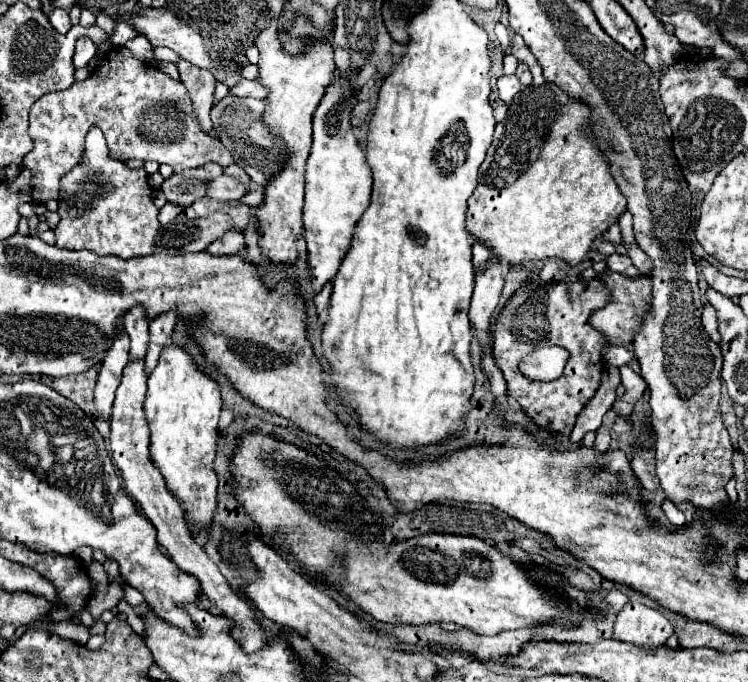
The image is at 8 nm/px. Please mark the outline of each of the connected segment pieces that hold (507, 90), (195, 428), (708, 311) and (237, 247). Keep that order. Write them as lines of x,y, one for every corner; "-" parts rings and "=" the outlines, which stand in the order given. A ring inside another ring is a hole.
502,75
498,79
498,93
504,103
510,103
518,91
520,91
520,81
516,75
=
170,343
162,349
158,365
148,377
146,417
150,423
150,457
162,471
168,489
182,501
186,521
204,545
206,527
216,509
216,475
212,461
216,455
218,417
222,409
220,385
206,375
182,345
=
706,303
704,305
704,313
702,313
702,325
704,325
704,329
708,331
708,335
716,341
716,343
720,343
720,333
718,333
718,315
716,315
716,309
710,305
710,303
=
226,233
224,239
218,239
206,251
214,253
214,255
218,255
218,253
220,255
230,255
230,253
244,255
246,253
246,243
244,243
244,237
240,233

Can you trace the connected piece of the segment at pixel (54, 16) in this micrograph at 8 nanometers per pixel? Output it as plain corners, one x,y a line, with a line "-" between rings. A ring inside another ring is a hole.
54,9
54,13
50,13
48,19
50,19
52,27
54,27
56,31
60,31
60,33
66,33
66,31
72,27
72,25
70,25
70,15
68,15
68,11
64,11
64,9

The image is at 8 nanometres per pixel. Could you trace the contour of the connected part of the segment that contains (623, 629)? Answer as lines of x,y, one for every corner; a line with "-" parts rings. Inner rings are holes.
628,601
624,609
618,613
614,625
616,639
644,647
664,645
672,633
672,623
660,611
646,607
638,601

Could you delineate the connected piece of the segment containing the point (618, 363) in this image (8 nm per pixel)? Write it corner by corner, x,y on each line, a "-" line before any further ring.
608,345
604,349
604,359
608,365
614,365
614,367
622,367
622,365
630,365
636,355
624,347
614,347
614,345

